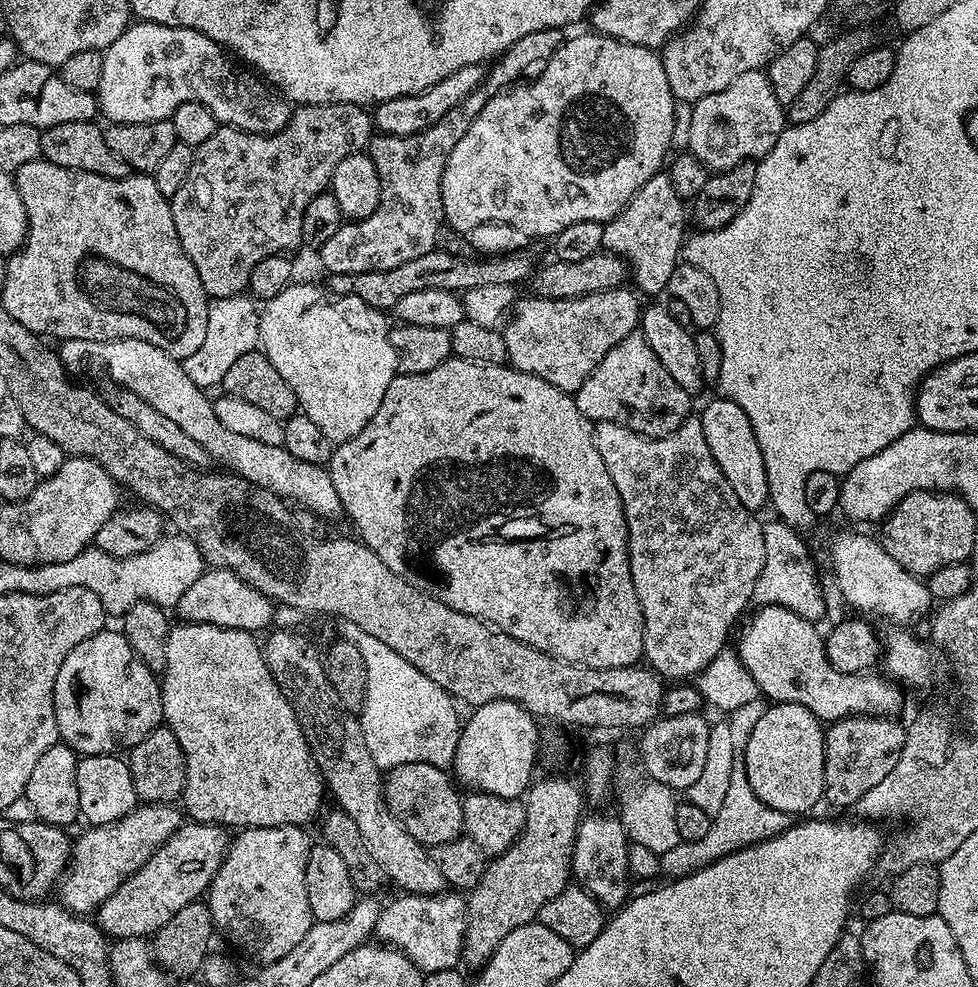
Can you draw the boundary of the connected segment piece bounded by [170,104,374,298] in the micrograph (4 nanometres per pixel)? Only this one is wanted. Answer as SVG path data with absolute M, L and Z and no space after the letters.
M302 104L293 111L290 122L280 132L267 136L261 132L247 132L241 128L217 127L206 142L197 146L194 154L194 166L190 166L190 174L182 190L170 198L172 213L174 214L174 230L178 230L178 238L182 242L182 250L186 250L186 258L194 262L194 270L198 270L198 278L202 278L202 286L210 298L226 298L227 296L241 295L247 289L250 282L250 274L262 258L292 254L292 251L303 245L302 238L302 214L306 214L306 206L310 206L310 198L314 198L319 192L325 191L332 183L332 175L338 162L346 158L351 152L362 152L372 142L374 125L372 112L367 107L359 104Z

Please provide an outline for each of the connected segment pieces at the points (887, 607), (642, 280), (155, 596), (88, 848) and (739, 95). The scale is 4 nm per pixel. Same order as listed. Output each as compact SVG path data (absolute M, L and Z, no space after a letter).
M844 532L841 536L836 536L832 540L832 572L831 575L834 577L836 584L839 590L842 590L842 598L845 599L847 607L849 609L854 610L857 608L857 613L863 614L865 617L873 618L872 616L881 616L884 620L889 620L892 623L892 626L912 626L908 624L912 624L915 620L920 620L929 615L930 609L933 607L934 601L932 595L930 594L930 590L928 589L927 583L921 577L915 576L914 574L910 574L904 569L902 566L898 566L898 562L894 562L894 558L890 558L890 554L886 554L886 550L881 546L879 539L873 538L872 540L868 536L863 536L860 532Z
M661 170L654 174L654 178L650 178L650 182L646 182L646 186L642 186L642 190L638 190L634 194L632 201L613 220L609 220L604 224L603 251L612 252L615 256L621 256L624 259L625 264L628 266L631 283L645 297L647 297L646 295L652 296L648 298L659 297L656 295L659 292L663 293L667 289L670 274L674 274L677 264L681 263L682 249L686 239L684 216L686 220L685 201L681 200L680 195L674 190L667 171Z
M168 534L153 548L142 550L130 558L118 558L89 546L74 554L70 562L38 564L40 571L40 596L54 594L58 590L70 590L70 586L82 586L102 598L102 606L109 617L123 617L130 606L145 600L165 610L175 609L176 603L186 594L186 589L206 571L206 565L198 546L189 536Z
M141 803L130 814L118 818L118 822L85 827L85 832L77 840L75 837L71 845L68 867L58 885L59 903L75 914L95 913L100 904L106 902L106 898L110 898L110 894L114 894L114 890L118 890L122 882L126 882L126 878L137 872L178 831L181 823L182 812L179 807L172 804Z
M767 71L742 74L726 90L706 94L691 105L687 151L713 173L725 172L739 164L759 161L778 142L786 127L786 108L778 102Z

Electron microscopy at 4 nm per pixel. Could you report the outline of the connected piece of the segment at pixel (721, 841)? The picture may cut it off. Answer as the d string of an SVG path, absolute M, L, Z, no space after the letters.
M738 756L734 762L733 773L730 774L729 793L726 794L718 814L712 818L709 833L696 842L681 841L678 846L660 854L658 856L659 871L663 875L665 872L669 879L680 879L724 856L728 856L730 853L776 837L791 827L791 824L792 818L789 813L766 806L754 794L754 790L750 787L749 778L746 776L744 759Z

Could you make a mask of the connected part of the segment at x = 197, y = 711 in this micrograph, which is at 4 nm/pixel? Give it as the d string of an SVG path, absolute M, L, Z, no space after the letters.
M176 622L169 627L166 638L166 666L160 680L160 697L164 711L163 723L178 738L178 746L182 746L184 755L184 794L182 808L188 812L193 821L198 824L218 824L228 830L243 830L246 828L281 828L287 824L308 826L312 819L321 815L325 807L326 785L322 774L317 772L312 752L308 749L306 738L302 734L302 726L290 706L290 702L282 694L278 682L270 674L264 661L264 649L261 641L253 633L242 630L230 630L213 624L190 624Z

